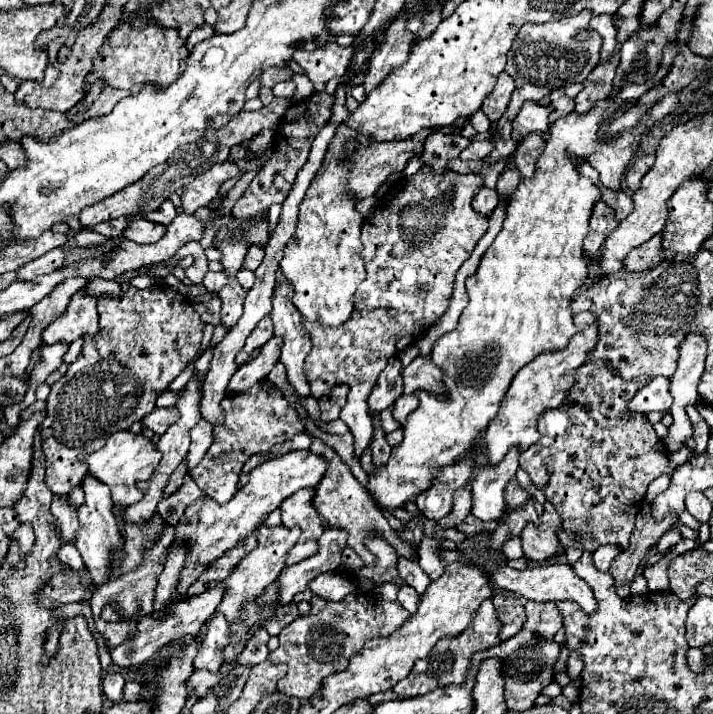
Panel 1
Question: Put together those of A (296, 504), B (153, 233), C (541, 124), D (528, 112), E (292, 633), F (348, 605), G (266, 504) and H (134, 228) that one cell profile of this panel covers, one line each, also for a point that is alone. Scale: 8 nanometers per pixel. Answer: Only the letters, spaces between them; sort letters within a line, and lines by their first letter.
A
B H
C D
E F
G

